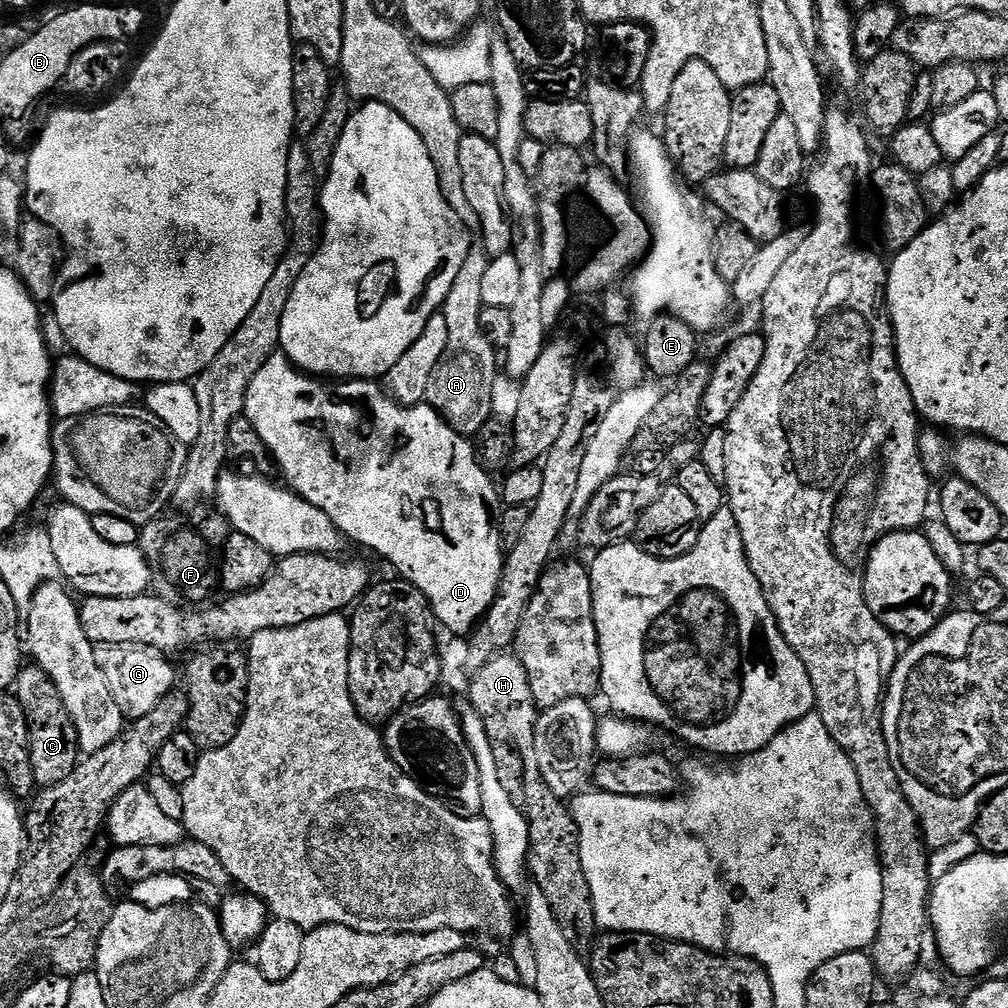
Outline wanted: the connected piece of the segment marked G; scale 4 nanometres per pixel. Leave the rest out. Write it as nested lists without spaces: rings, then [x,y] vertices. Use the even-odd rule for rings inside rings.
[[[123,644],[122,646],[100,646],[96,648],[98,666],[102,674],[106,674],[106,682],[110,682],[110,694],[114,694],[114,702],[122,710],[122,714],[134,721],[150,714],[168,692],[178,684],[178,672],[172,669],[167,655],[150,646]]]

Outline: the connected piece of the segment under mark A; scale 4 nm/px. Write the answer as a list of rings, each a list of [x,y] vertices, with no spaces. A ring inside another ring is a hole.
[[[472,246],[468,249],[466,262],[450,286],[450,294],[444,300],[442,314],[446,318],[446,327],[450,333],[450,342],[442,354],[440,364],[430,378],[426,402],[455,432],[469,438],[484,428],[487,420],[493,419],[492,391],[498,379],[496,373],[497,349],[482,334],[480,315],[485,308],[482,302],[482,278],[486,275],[489,255],[483,247]]]

